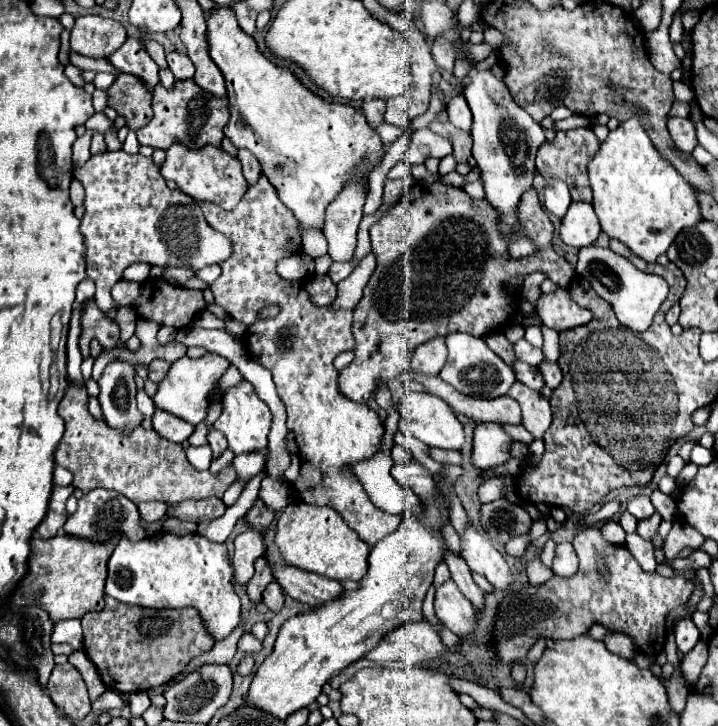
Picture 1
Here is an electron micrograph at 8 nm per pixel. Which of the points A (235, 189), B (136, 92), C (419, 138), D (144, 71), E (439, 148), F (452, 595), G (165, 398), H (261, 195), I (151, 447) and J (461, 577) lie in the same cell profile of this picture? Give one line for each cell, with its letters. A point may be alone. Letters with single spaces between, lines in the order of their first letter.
A
B
C E
D
F
G
H
I
J

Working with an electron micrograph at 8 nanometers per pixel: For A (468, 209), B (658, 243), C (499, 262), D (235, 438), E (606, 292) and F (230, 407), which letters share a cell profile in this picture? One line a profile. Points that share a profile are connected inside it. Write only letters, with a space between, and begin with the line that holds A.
A C
B
D F
E

